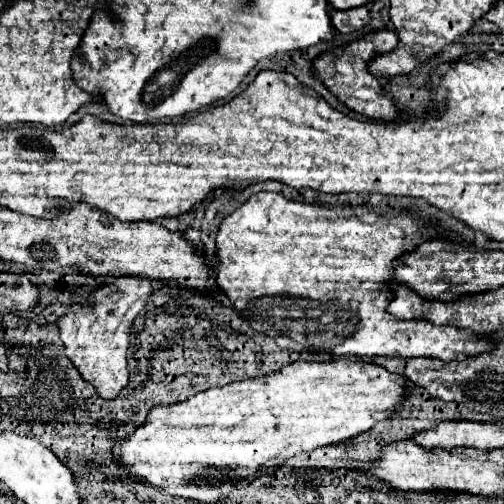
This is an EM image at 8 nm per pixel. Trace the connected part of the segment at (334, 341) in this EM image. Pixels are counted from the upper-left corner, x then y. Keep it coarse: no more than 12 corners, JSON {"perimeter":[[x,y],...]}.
{"perimeter":[[258,192],[216,284],[280,348],[462,360],[482,336],[398,320],[392,260],[434,224]]}

